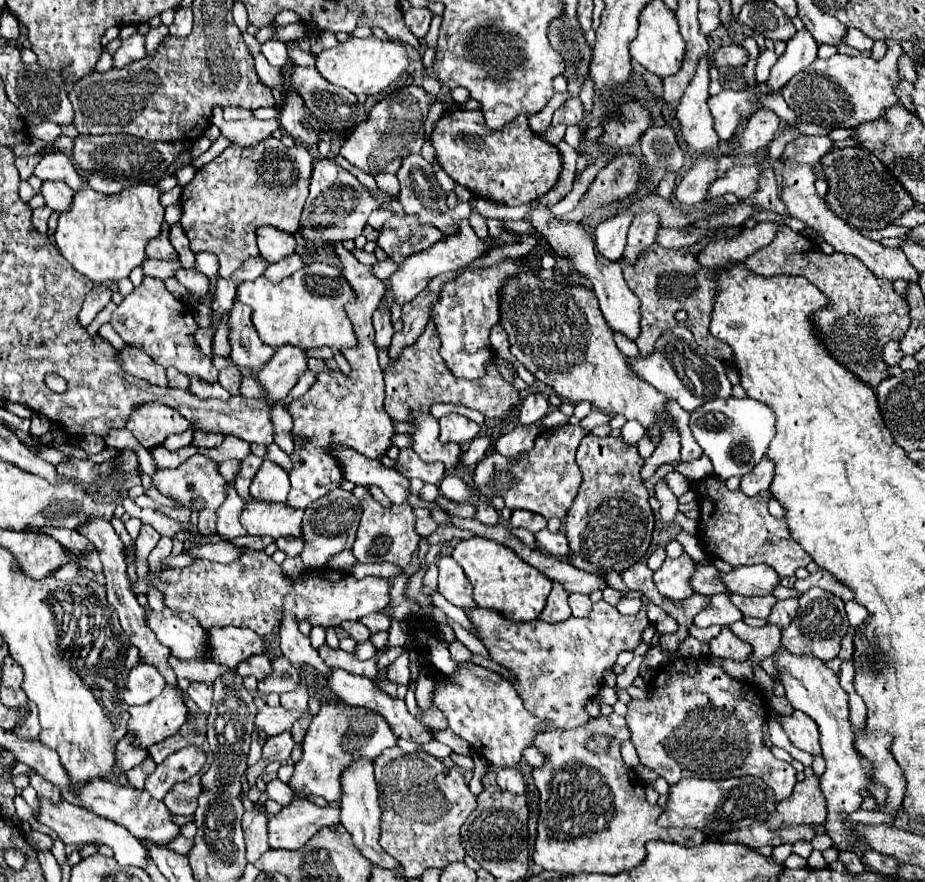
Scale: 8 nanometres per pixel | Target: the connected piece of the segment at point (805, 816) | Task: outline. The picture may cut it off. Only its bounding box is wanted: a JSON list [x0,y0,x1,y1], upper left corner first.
[769,776,825,830]

